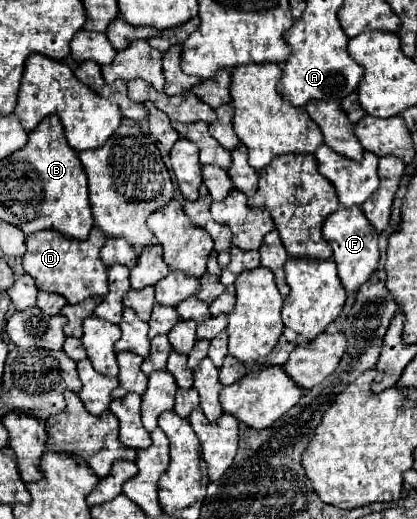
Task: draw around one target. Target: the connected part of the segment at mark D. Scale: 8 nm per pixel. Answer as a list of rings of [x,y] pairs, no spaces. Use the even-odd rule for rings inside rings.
[[[93,228],[85,242],[77,242],[75,238],[61,238],[61,234],[53,234],[53,230],[43,230],[41,234],[33,234],[33,238],[25,238],[27,252],[23,256],[23,270],[33,276],[39,290],[57,292],[69,304],[81,302],[93,296],[105,296],[107,292],[107,266],[101,264],[99,252],[105,244],[105,234]]]

